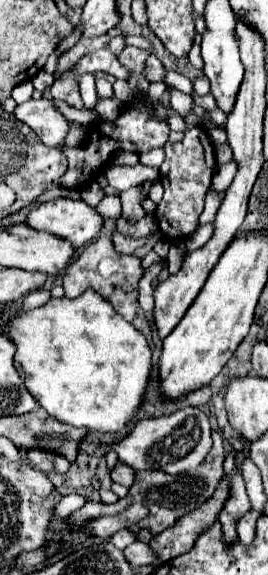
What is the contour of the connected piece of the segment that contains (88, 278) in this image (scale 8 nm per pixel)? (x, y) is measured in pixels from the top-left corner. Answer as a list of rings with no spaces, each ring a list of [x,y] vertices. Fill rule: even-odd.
[[[100,236],[92,240],[80,252],[80,256],[66,268],[62,286],[68,298],[80,296],[86,288],[96,290],[104,300],[108,300],[114,306],[118,314],[122,314],[128,322],[132,322],[132,318],[138,312],[138,282],[142,274],[144,274],[142,258],[138,258],[136,254],[118,254],[114,250],[114,242],[108,236]]]

